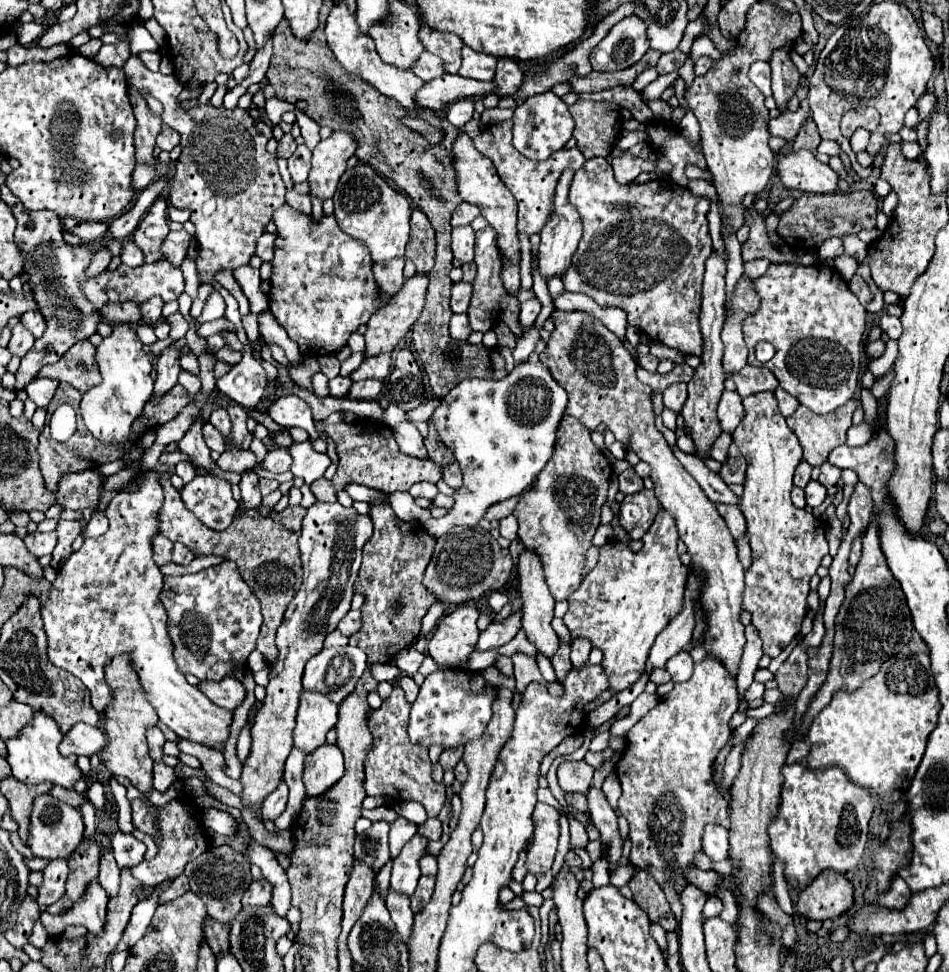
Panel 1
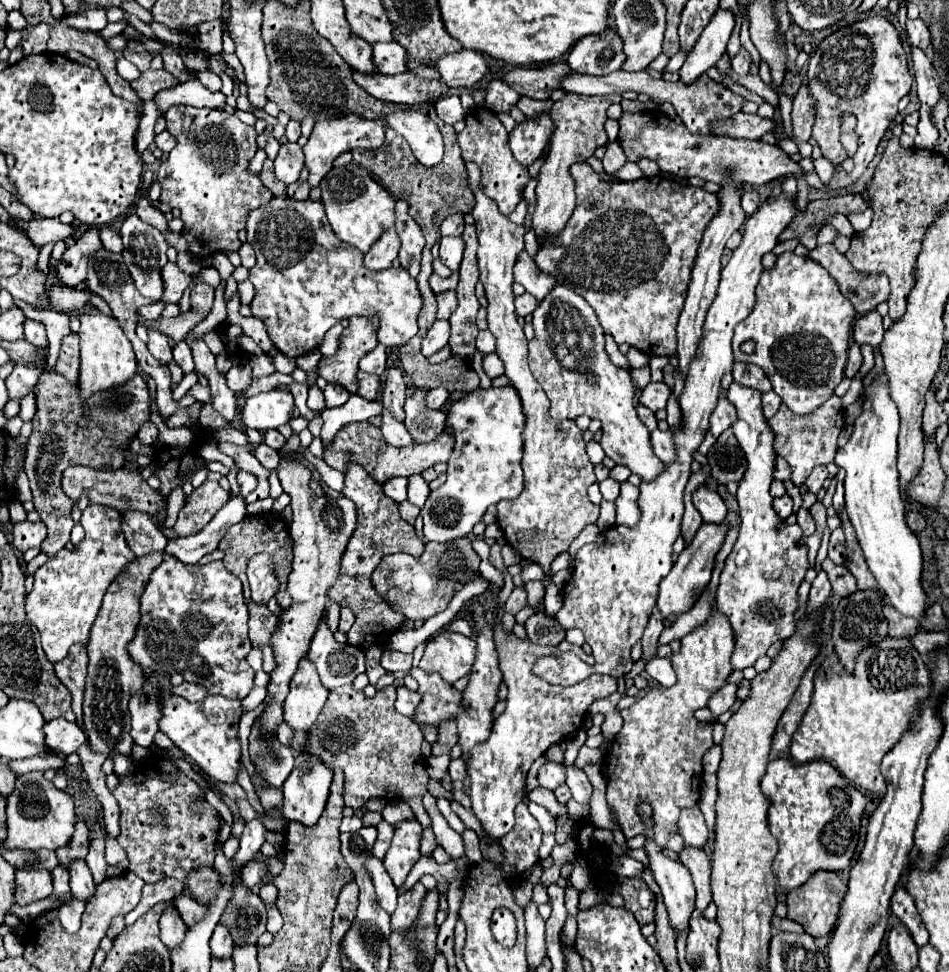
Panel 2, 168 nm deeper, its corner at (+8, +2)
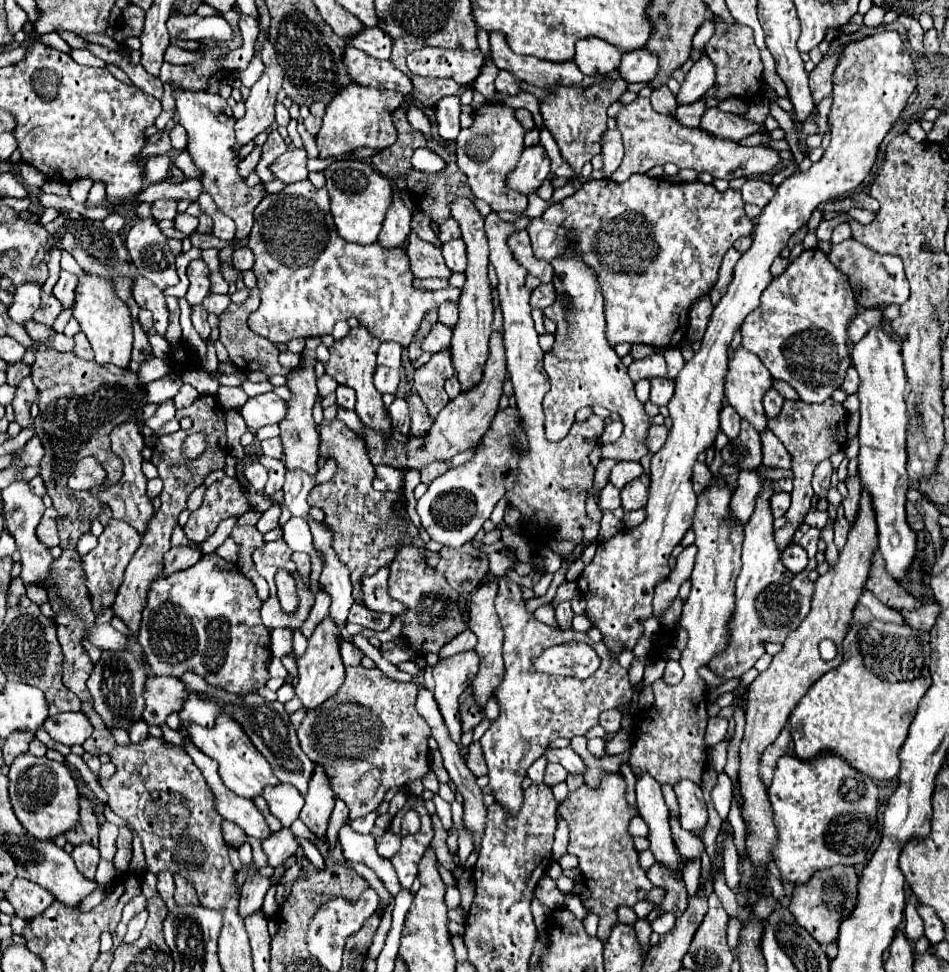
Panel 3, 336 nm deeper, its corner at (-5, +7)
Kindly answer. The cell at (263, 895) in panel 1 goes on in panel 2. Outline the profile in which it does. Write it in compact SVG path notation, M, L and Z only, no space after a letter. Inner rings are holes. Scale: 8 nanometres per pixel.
M256 860L248 862L248 864L242 868L242 882L244 882L244 886L252 888L252 886L260 884L262 878L266 876L266 872L268 872L268 868L266 868L264 864L260 864L260 862L256 862Z

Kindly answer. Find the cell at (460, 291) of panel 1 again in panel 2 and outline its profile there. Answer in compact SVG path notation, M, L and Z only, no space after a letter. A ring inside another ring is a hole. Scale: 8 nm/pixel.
M446 290L446 292L442 292L442 294L438 294L436 296L436 300L438 300L438 318L444 318L444 320L448 320L450 318L450 314L454 312L454 308L456 308L456 304L458 304L458 298L456 298L456 290Z

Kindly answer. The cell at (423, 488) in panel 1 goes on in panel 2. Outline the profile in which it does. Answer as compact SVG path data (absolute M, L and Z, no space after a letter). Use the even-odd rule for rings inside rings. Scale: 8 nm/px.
M394 478L394 480L388 480L386 484L382 484L386 496L390 496L392 500L396 502L404 502L406 500L406 492L408 492L408 480L406 478Z

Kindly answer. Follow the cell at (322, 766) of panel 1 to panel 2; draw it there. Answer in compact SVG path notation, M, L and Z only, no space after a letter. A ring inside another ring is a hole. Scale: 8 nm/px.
M300 752L296 756L292 774L282 786L284 816L306 826L316 824L324 812L330 782L332 770L326 768L326 764L318 756Z

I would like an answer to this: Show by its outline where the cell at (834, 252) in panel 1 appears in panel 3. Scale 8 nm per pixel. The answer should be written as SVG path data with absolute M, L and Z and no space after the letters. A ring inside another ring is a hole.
M847 239L847 241L831 247L829 261L849 277L849 283L853 287L857 303L865 309L885 307L891 303L901 305L909 297L909 287L907 287L907 279L903 273L903 263L895 255L879 255L877 251L857 243L855 239Z

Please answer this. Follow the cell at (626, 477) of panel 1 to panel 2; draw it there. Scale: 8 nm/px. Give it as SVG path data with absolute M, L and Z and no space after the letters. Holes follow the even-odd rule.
M606 478L604 482L600 482L600 492L602 492L604 500L614 502L620 494L620 482L616 482L614 478Z

